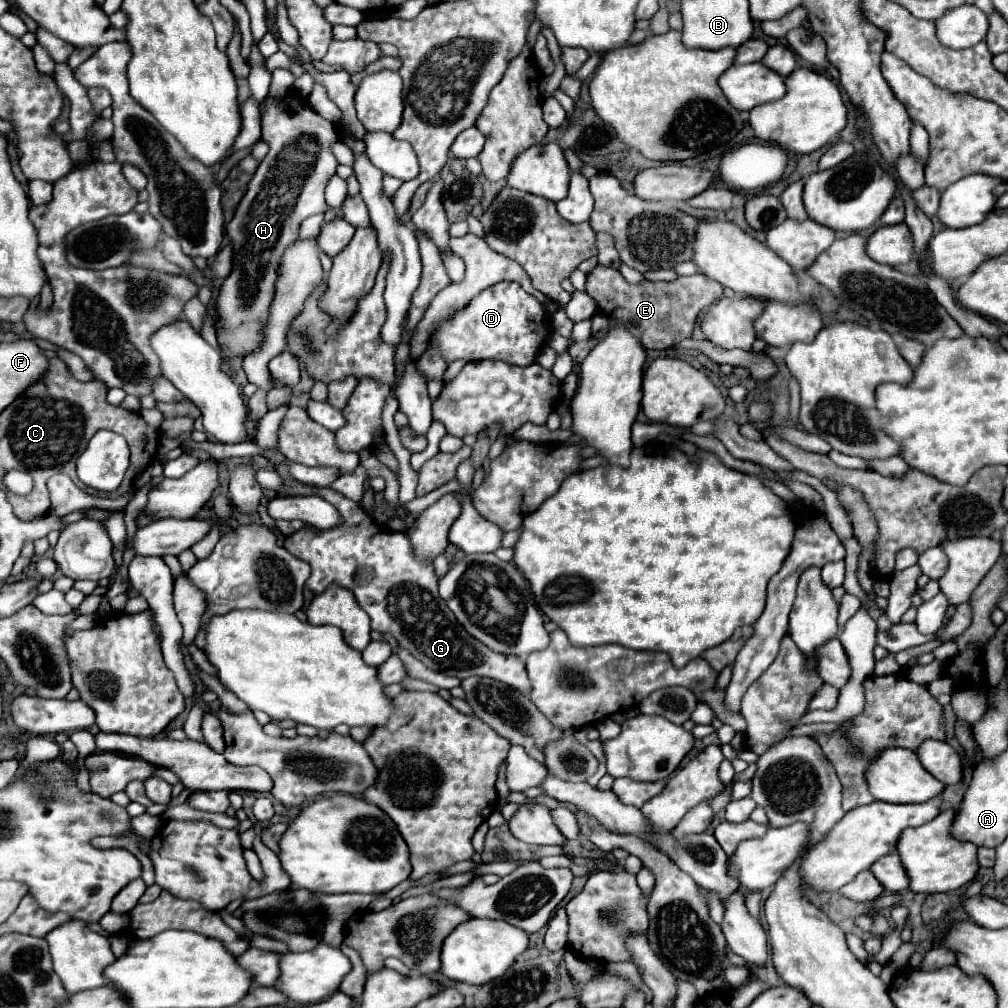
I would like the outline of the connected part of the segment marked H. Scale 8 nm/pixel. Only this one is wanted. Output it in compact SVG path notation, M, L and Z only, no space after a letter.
M303 96L265 98L261 102L261 130L269 152L259 164L249 188L239 202L233 220L227 224L227 234L233 242L233 270L219 288L215 310L219 314L217 340L237 354L255 350L261 342L261 322L267 318L271 304L275 266L283 246L299 236L299 224L317 212L325 212L325 186L335 174L339 162L331 146L341 140L337 124L321 118Z

